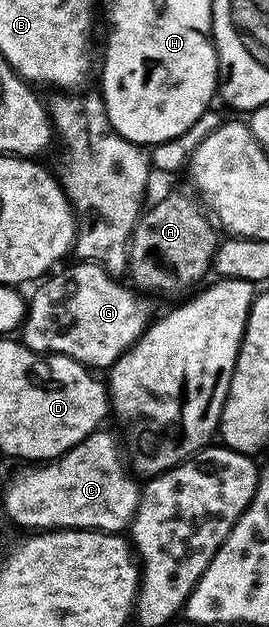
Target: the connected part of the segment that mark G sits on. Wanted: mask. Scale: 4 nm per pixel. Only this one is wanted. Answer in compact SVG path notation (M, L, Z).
M73 262L70 268L64 268L54 271L34 287L38 288L34 290L33 297L28 297L25 318L19 328L20 339L33 352L70 356L90 370L108 370L149 327L151 315L149 304L144 300L146 297L128 283L120 284L117 281L120 279L110 274L102 264Z

